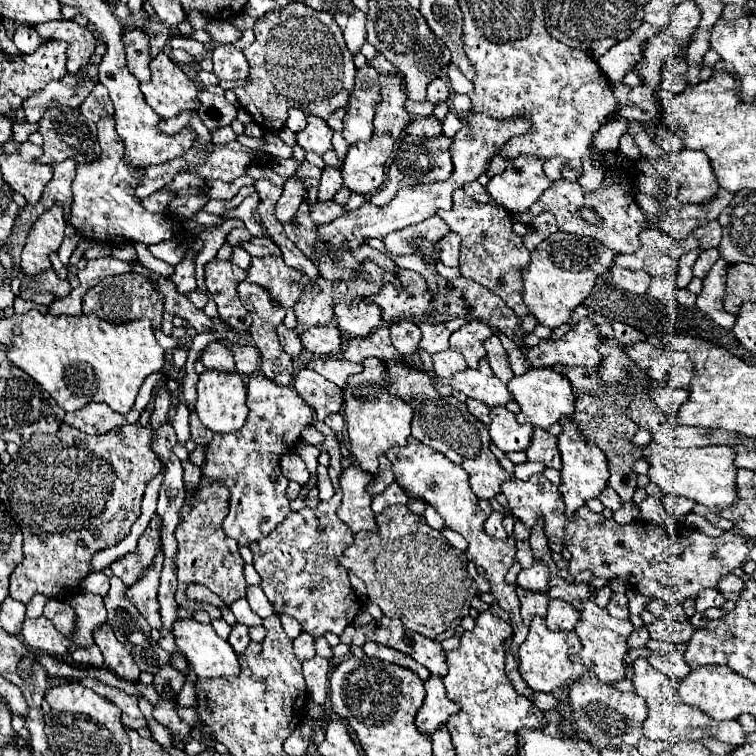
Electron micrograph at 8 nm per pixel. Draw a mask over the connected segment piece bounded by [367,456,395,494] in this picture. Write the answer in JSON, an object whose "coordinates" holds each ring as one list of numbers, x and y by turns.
{"coordinates":[[383,456,383,458,379,460,379,472,373,476,373,482,367,486,367,492,379,494,379,492,383,492,391,482,395,482,395,476,393,476,393,470,391,470,391,462,387,460,387,456]]}

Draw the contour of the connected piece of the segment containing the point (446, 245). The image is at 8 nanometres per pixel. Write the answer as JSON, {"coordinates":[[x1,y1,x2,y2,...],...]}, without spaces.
{"coordinates":[[449,232,443,236,443,240,439,240,437,244,437,252,439,252,439,260,445,266,457,266,459,264,459,236,455,232]]}

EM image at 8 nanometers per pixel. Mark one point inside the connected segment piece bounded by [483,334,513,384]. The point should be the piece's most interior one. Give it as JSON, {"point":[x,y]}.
{"point":[497,359]}

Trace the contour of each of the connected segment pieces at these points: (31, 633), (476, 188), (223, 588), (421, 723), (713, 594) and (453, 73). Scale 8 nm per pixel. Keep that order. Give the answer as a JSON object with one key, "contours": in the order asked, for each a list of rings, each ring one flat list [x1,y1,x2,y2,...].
{"contours":[[[39,616,39,618,25,618,23,620,23,640,27,646,31,646,37,652,43,654,53,654,53,656,65,656,69,652,71,640,67,636,63,636,61,632,55,632,55,626]],[[473,180,473,182,469,182,465,188,463,188,473,200,477,200,477,202,483,202,483,204,493,204,493,198,489,196,489,192,485,190,485,186,481,186,477,180]],[[201,481,199,492,185,500,185,504,181,508,181,522,175,530,175,536,179,542,179,550,175,556,177,578,179,578,179,586,177,586,177,604,179,606,195,610,195,602,191,604,191,600,187,600,187,594,185,594,187,586,191,582,207,586,227,606,245,596,245,588,247,588,247,582,243,576,245,562,239,554,235,540,231,540,221,528,225,516,227,516,227,490,218,482,205,484]],[[431,676,425,682,425,692,427,692,425,702,415,716,415,726,419,728,421,734,431,736,433,732,437,732,447,722,449,716,459,712,459,706,445,696,445,688,443,688,441,678]],[[707,588,707,590,703,590,703,592,699,592,699,596,697,596,697,612,705,612,707,608,719,608,719,606,723,606,727,600,723,598,723,594,719,592,719,590,715,590,715,588]],[[455,64,447,66,447,80,449,80,453,92,457,92,457,94,471,94,471,90,473,90,473,82,469,82]]]}

